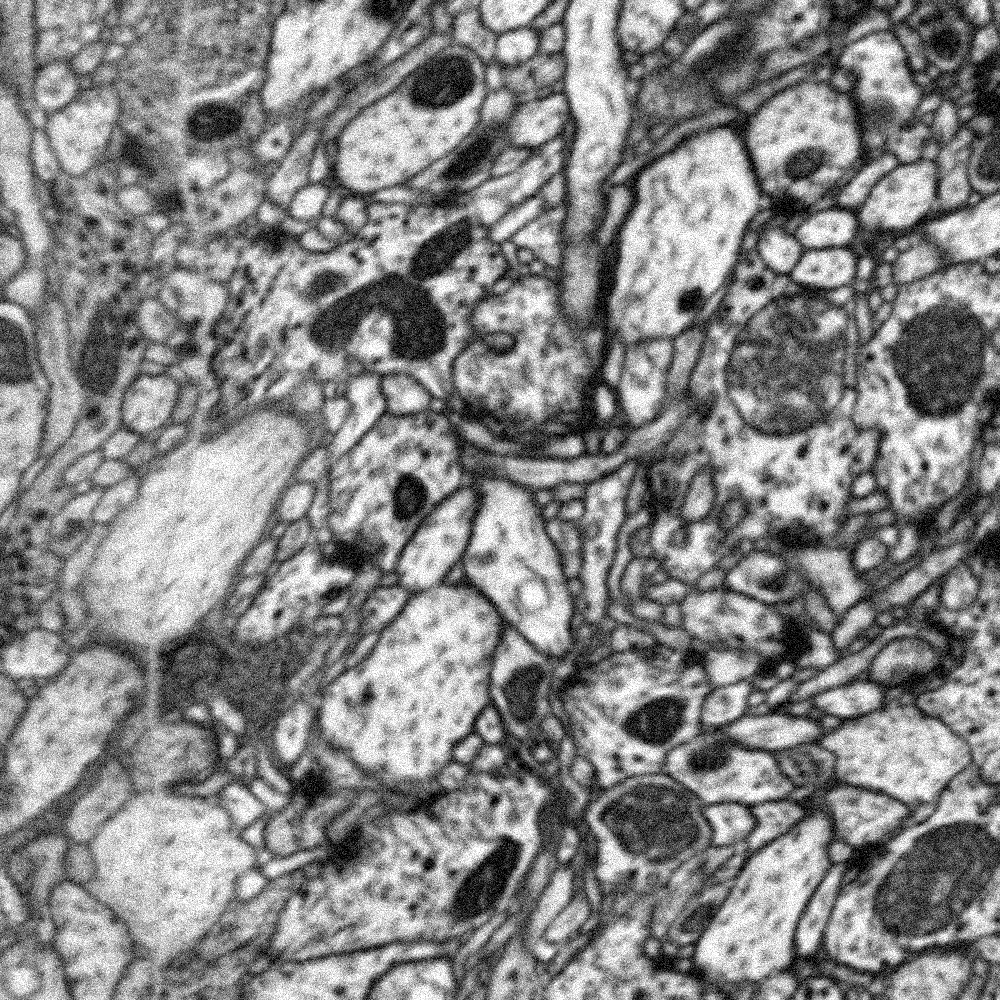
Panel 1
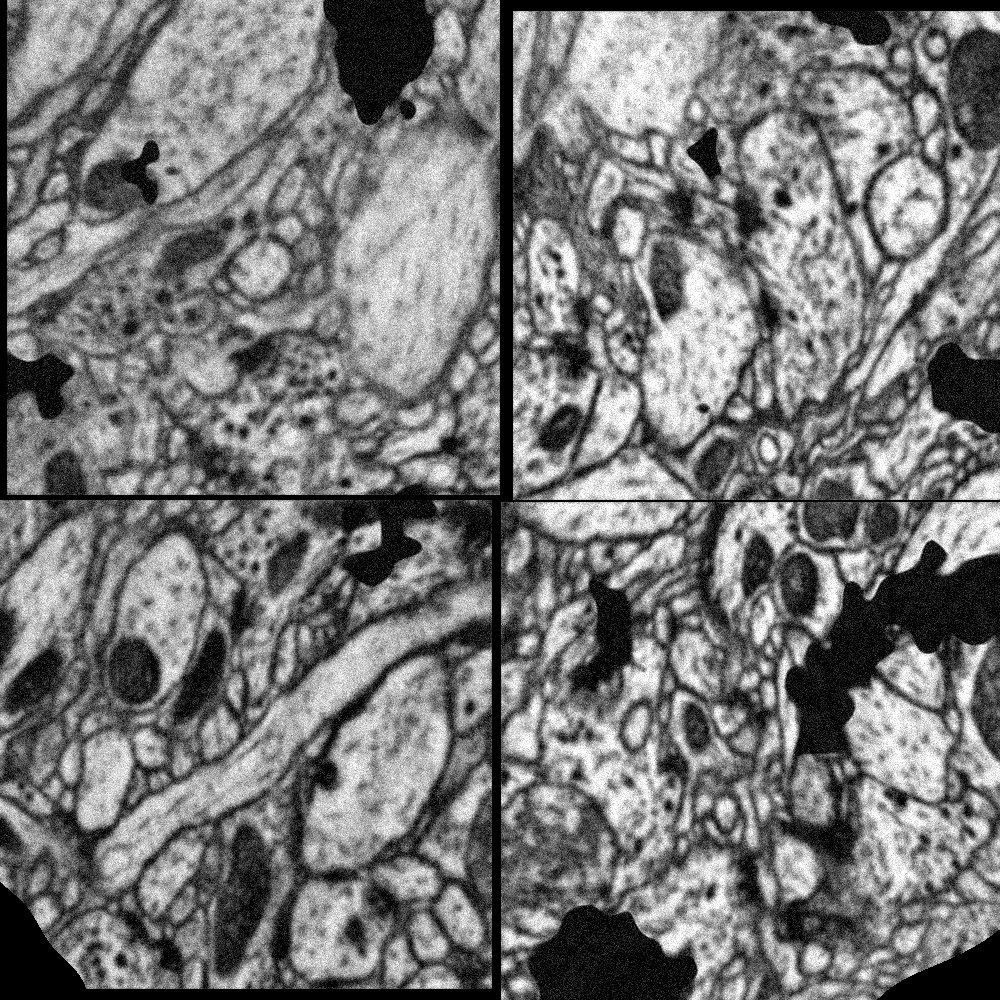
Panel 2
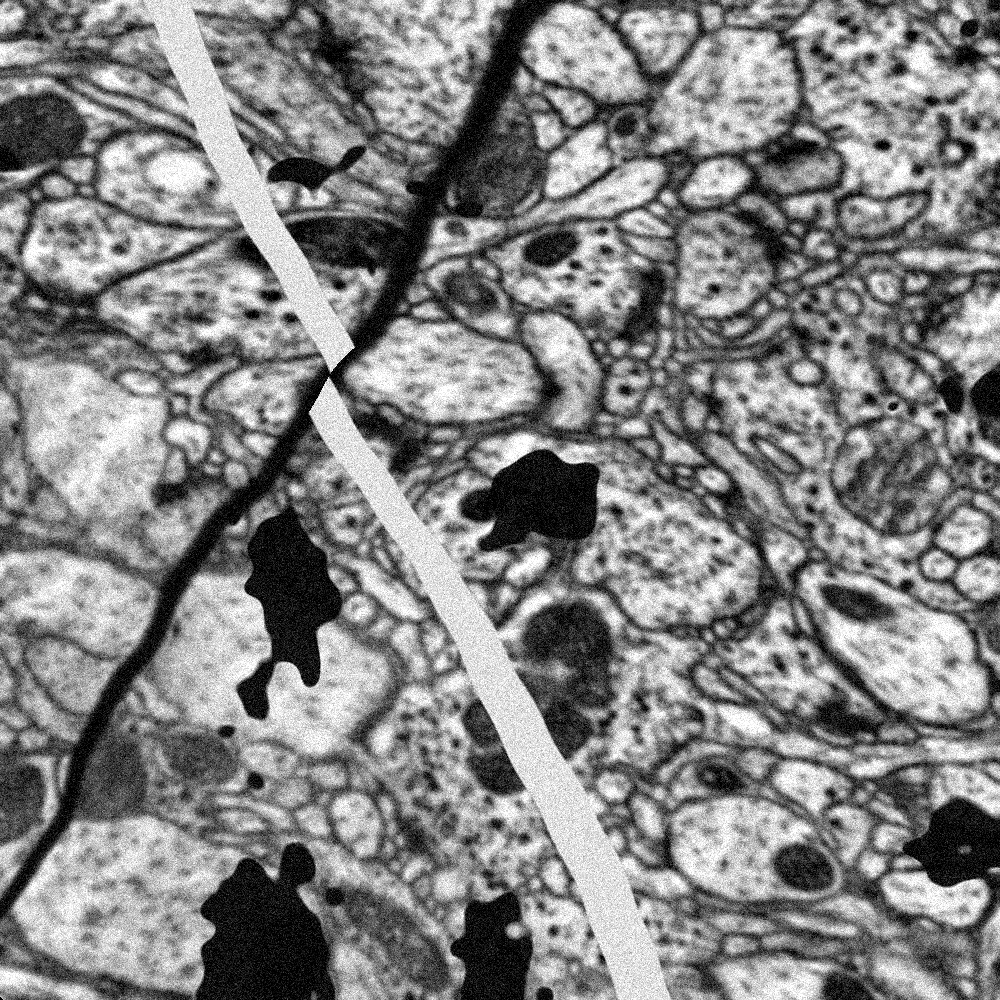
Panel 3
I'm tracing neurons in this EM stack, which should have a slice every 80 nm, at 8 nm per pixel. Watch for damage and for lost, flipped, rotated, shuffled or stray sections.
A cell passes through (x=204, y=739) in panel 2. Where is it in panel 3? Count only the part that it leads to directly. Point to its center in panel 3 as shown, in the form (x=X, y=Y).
(x=811, y=786)

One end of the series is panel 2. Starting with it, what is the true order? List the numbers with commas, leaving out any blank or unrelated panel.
2, 1, 3

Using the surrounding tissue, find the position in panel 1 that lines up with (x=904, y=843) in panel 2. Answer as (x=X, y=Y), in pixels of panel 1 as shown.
(x=993, y=699)

